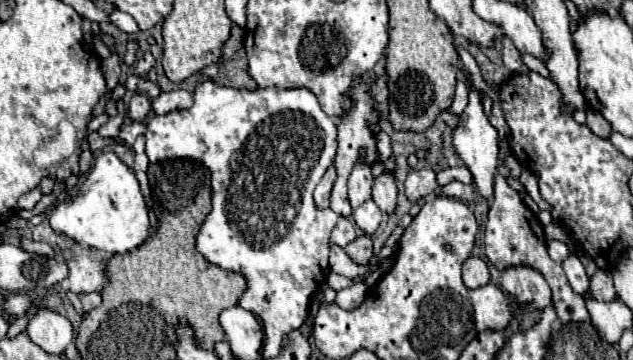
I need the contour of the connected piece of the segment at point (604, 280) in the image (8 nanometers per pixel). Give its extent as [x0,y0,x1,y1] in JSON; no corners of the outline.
[589,270,615,300]

